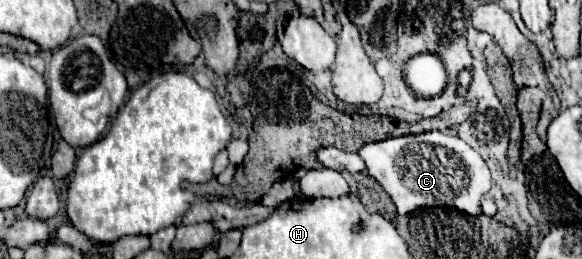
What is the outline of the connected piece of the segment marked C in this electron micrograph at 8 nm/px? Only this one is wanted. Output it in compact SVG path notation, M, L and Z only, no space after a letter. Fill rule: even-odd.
M423 132L371 142L359 148L369 176L373 176L397 206L399 214L423 206L455 206L471 216L479 214L479 200L491 188L487 162L467 142L443 132Z

